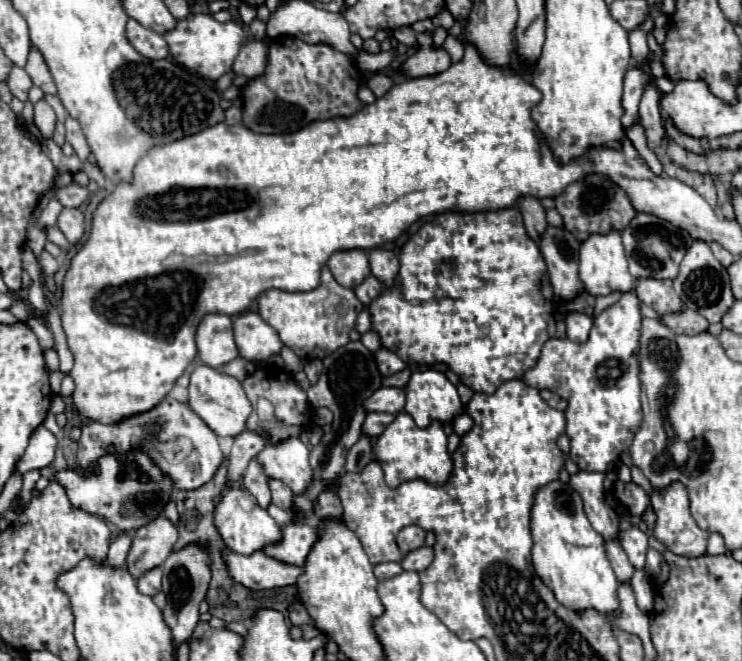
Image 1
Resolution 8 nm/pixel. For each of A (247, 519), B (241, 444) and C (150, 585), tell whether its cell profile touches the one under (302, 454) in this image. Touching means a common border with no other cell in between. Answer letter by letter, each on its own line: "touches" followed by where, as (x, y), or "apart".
A: apart
B: touches (261, 450)
C: apart

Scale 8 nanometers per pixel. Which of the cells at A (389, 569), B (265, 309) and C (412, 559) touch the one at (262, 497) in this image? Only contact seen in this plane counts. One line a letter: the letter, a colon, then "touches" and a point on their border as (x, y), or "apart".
A: apart
B: apart
C: apart

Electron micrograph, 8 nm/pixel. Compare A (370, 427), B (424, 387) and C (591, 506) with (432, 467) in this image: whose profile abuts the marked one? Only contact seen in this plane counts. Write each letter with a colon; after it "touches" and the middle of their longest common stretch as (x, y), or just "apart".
A: touches (387, 426)
B: touches (418, 424)
C: apart

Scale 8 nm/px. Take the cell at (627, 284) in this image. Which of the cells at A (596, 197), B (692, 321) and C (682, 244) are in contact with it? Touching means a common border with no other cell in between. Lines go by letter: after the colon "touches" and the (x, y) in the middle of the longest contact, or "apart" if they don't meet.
A: touches (601, 234)
B: apart
C: touches (626, 258)

